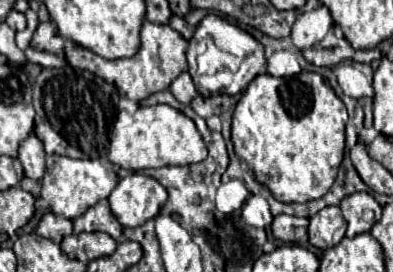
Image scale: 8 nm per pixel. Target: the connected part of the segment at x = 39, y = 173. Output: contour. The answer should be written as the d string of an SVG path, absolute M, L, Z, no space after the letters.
M31 132L19 146L19 160L25 168L25 176L41 180L45 174L45 148L43 142Z

